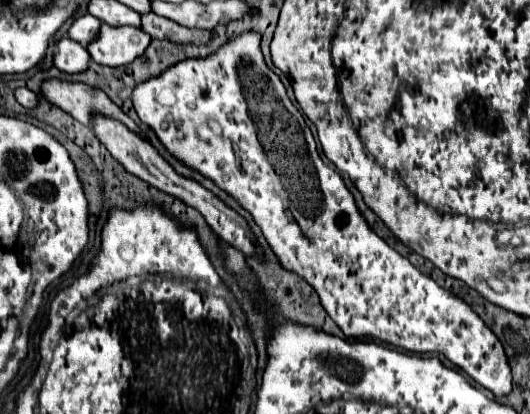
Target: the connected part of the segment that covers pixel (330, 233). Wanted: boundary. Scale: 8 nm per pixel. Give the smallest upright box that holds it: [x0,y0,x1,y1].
[130,31,512,397]

